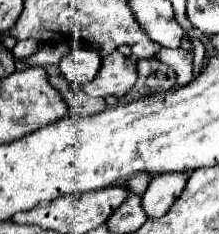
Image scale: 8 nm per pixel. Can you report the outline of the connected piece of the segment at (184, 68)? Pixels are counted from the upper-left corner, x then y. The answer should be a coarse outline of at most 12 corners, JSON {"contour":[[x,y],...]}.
{"contour":[[166,50],[156,54],[176,72],[176,88],[192,80],[192,54]]}

